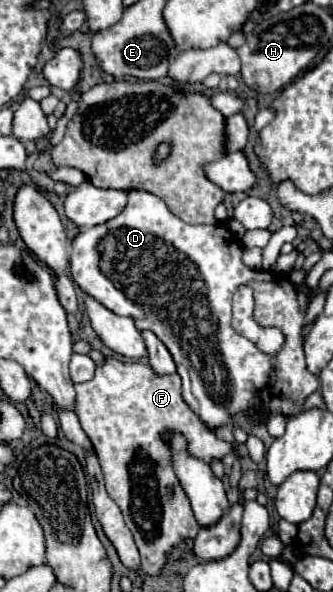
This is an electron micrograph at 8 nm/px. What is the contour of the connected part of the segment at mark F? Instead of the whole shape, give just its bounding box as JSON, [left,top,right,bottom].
[74,357,232,575]

